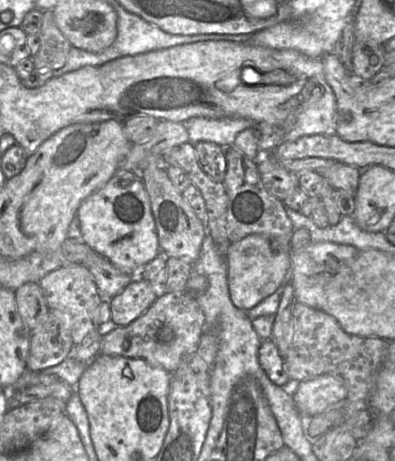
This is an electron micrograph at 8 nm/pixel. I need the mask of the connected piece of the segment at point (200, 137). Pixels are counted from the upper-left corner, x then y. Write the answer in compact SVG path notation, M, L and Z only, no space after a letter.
M191 118L183 123L189 143L212 142L222 147L232 146L238 133L254 128L255 123L245 118Z

